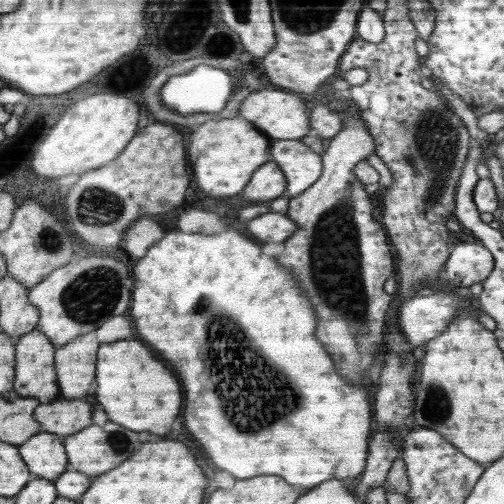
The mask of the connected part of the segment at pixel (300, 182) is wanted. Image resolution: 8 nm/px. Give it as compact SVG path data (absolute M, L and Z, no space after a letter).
M300 139L276 141L271 148L272 160L286 176L287 188L282 196L290 198L302 194L322 175L321 156Z

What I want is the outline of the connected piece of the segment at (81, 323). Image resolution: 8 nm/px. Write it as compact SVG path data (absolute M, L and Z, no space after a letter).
M88 256L78 260L76 264L66 264L52 271L48 278L30 289L30 300L40 308L38 322L40 331L52 340L52 344L62 347L76 337L96 330L104 318L124 314L128 310L132 290L134 290L134 280L130 280L130 272L120 260L114 260L108 256Z

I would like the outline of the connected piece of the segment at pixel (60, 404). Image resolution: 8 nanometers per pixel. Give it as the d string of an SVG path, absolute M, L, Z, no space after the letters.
M56 400L40 403L35 411L35 418L40 428L46 432L56 433L60 438L68 436L92 424L92 404L86 400Z

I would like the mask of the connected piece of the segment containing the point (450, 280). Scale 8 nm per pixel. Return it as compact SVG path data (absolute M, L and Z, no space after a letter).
M464 238L450 251L445 262L444 281L452 288L470 287L476 282L484 282L494 266L492 253L478 240L470 243Z

